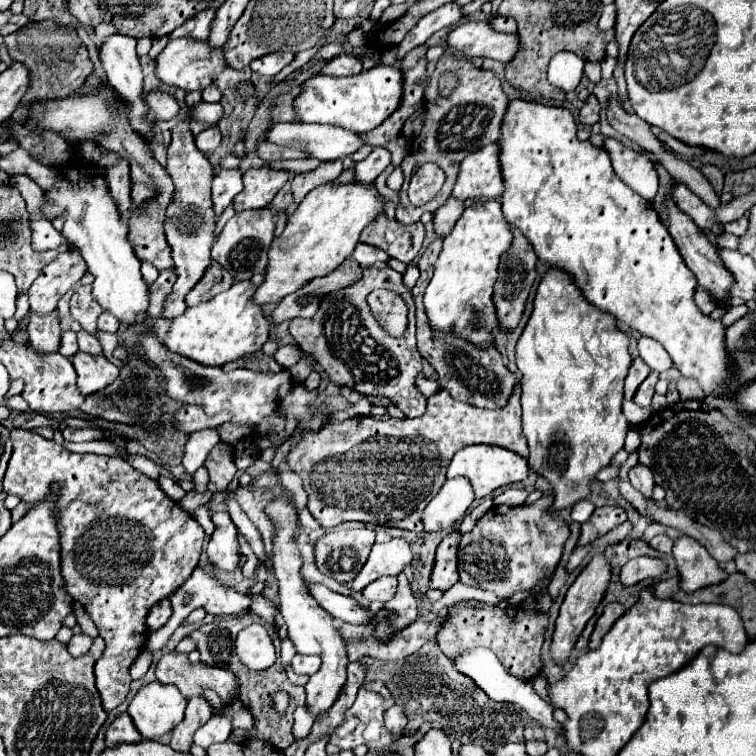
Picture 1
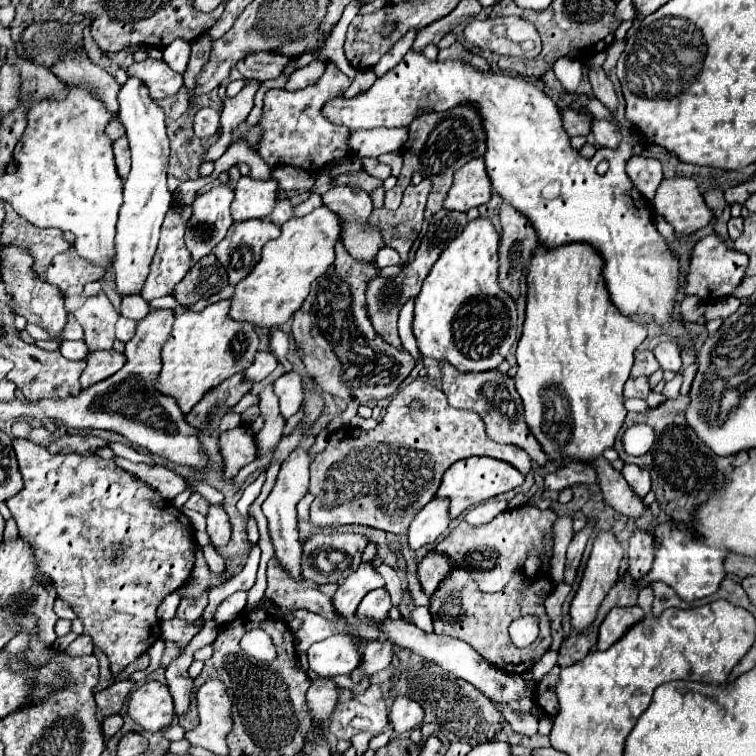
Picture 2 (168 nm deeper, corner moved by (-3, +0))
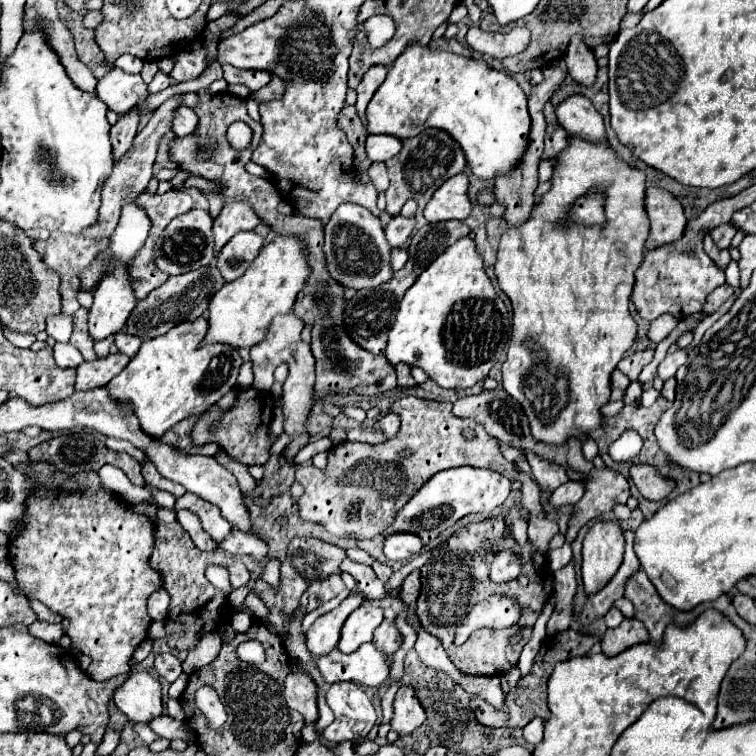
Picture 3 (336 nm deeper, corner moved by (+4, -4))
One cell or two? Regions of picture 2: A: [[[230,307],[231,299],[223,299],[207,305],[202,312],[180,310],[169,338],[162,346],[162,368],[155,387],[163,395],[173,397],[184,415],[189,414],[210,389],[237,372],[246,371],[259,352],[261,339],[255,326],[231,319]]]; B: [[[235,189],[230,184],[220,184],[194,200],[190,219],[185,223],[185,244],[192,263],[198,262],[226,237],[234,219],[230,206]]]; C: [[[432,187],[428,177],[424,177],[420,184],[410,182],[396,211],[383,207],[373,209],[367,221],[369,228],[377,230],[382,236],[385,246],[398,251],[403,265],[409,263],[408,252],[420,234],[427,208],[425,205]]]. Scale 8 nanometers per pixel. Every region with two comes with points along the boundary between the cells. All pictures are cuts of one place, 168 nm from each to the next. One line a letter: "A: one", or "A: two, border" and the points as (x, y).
A: one
B: one
C: one

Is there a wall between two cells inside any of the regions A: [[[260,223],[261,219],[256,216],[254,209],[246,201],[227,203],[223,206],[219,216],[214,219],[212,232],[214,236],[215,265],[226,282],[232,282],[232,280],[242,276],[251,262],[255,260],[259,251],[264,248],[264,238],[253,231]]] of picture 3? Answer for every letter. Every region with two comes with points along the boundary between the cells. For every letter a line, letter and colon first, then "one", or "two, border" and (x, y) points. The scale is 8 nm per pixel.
A: two, border (252, 231), (239, 231), (220, 250), (215, 258)

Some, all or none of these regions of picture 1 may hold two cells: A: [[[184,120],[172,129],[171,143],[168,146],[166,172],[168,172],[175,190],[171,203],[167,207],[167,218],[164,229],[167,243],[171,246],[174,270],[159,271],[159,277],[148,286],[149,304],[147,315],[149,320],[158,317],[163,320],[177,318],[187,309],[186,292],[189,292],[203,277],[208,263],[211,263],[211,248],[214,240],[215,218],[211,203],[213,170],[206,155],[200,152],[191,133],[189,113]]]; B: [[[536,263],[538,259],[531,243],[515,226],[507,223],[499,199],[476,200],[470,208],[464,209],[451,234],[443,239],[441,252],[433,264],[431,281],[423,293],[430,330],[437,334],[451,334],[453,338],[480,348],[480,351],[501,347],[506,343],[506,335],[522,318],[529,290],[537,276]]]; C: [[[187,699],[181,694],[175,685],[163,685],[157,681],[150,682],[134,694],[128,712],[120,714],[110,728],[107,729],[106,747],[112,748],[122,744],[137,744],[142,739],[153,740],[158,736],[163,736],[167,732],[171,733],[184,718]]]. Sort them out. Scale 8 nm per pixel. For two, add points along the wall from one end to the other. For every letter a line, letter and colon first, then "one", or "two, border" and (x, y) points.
A: two, border (175, 270), (176, 279), (164, 299), (160, 316)
B: two, border (509, 224), (512, 240), (499, 256), (492, 293), (498, 324), (506, 334)
C: two, border (127, 712), (132, 724), (142, 738)

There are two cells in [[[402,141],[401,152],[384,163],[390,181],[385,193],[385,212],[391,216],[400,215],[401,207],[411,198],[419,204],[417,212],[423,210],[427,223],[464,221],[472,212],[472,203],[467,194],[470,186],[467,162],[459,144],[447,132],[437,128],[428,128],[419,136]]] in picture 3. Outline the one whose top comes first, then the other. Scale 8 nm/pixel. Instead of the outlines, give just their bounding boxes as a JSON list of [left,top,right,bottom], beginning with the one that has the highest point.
[[384,128,467,216],[423,171,472,224]]

